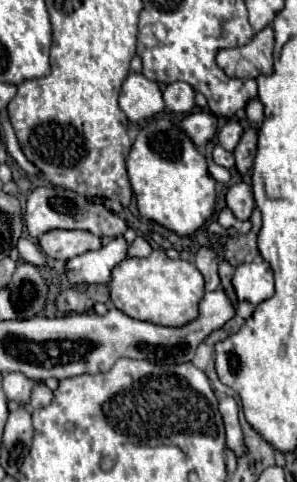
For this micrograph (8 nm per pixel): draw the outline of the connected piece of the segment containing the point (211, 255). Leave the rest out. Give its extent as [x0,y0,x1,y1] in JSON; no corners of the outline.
[196,246,220,292]

